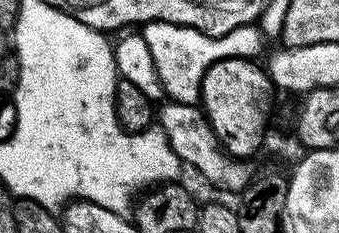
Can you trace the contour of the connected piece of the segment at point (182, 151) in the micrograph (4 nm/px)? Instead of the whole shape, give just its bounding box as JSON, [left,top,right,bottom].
[157,101,253,193]

